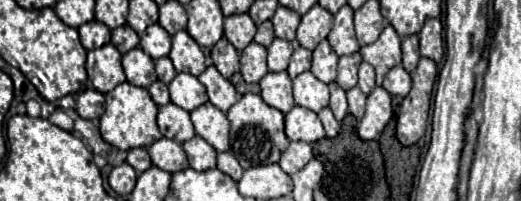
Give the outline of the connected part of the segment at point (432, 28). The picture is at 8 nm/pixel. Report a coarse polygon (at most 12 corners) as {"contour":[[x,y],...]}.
{"contour":[[426,20],[420,54],[442,62],[442,24]]}

